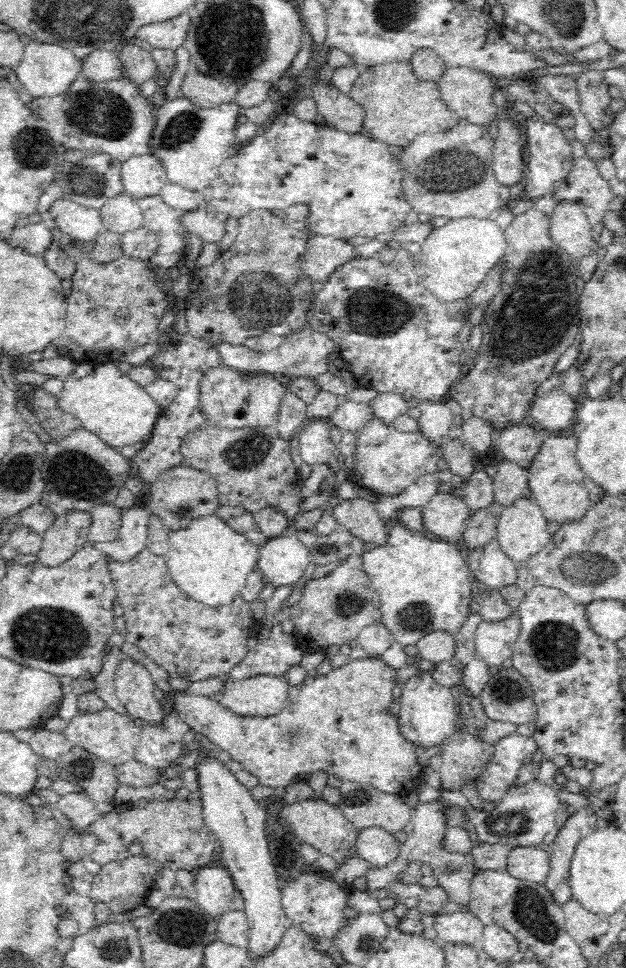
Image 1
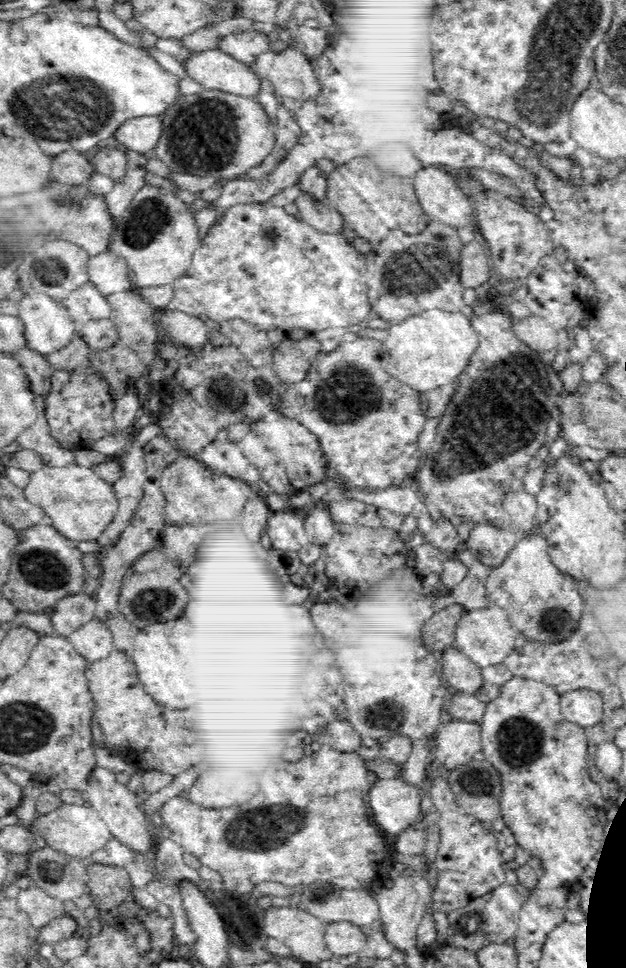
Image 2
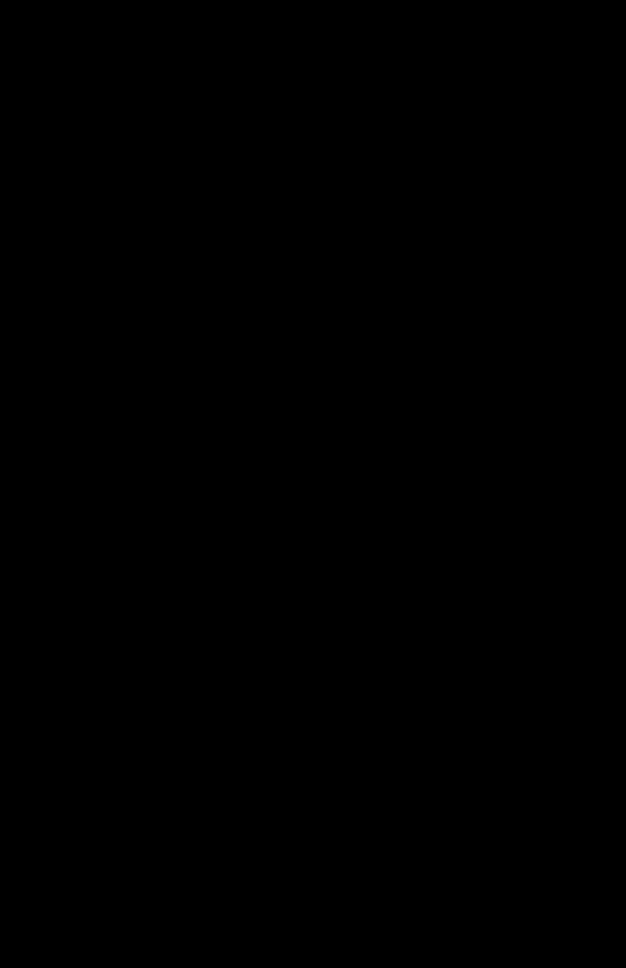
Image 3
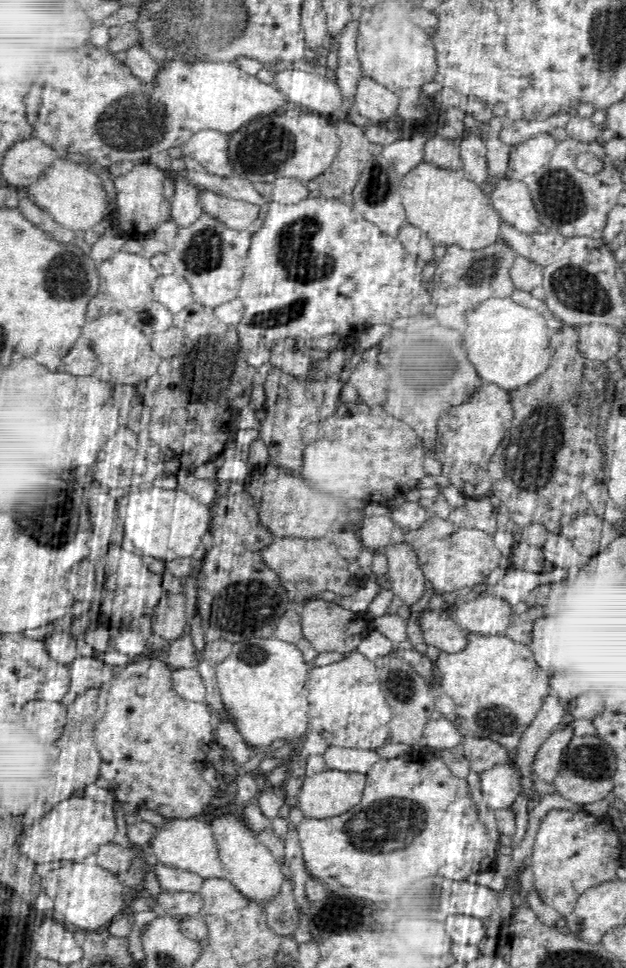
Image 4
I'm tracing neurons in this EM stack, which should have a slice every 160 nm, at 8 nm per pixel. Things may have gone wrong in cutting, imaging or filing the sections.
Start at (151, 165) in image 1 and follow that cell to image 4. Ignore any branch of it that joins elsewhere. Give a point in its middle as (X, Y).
(171, 289)

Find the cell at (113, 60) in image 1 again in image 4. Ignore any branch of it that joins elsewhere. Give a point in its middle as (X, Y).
(141, 204)

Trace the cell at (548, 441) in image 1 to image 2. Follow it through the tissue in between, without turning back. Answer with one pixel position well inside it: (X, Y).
(543, 605)

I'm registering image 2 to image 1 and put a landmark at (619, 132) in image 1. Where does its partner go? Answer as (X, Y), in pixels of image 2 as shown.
(581, 225)

